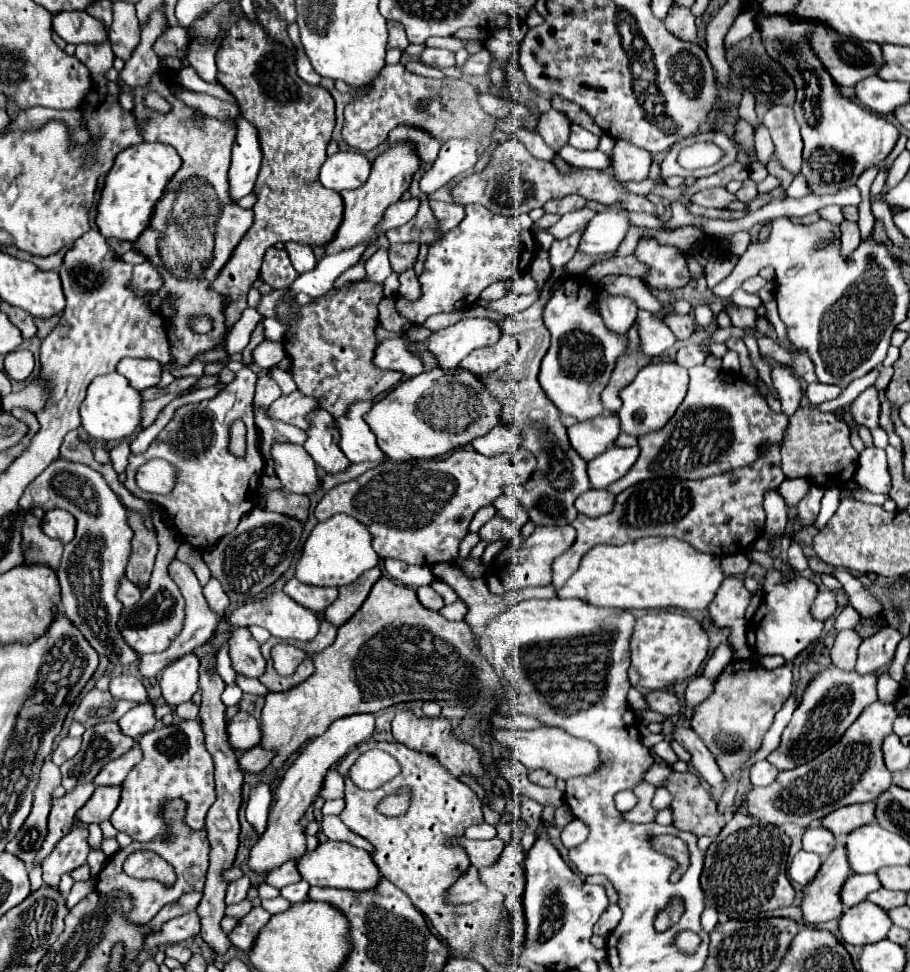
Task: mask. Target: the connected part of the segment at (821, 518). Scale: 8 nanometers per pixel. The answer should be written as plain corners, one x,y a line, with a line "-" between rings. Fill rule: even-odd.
826,488
824,498
822,498
822,510
820,510
814,526
822,528
830,520
830,516
836,512
838,504
840,504
840,488

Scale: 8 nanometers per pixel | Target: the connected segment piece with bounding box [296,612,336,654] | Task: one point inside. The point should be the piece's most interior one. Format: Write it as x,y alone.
325,637

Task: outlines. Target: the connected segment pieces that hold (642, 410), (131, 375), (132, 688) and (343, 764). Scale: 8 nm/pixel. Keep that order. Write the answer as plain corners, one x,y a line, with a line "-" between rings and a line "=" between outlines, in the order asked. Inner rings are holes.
672,362
648,364
636,374
634,382
628,384
620,392
622,408
618,410
618,418
622,422
620,424
622,432
640,438
654,430
662,430
662,426
666,426
666,422
674,416
674,412
682,404
686,390
688,390
688,370
686,368
672,364
=
122,358
122,362
118,362
116,372
122,374
124,378
128,378
130,386
134,386
134,390
144,390
144,388
152,388
158,384
160,380
160,364
154,360
140,360
140,358
=
120,674
110,680
110,694
116,700
136,700
138,703
146,704
150,702
142,682
136,676
130,674
=
362,742
336,764
336,770
346,774
352,762
372,746
378,746
394,756
402,770
388,784
372,792
364,792
346,780
346,808
340,818
352,832
360,834
376,848
374,862
380,872
408,894
412,904
432,922
442,938
446,938
450,948
462,954
470,952
470,942
474,942
476,936
486,934
488,926
502,920
504,916
504,895
484,886
478,870
470,866
466,850
462,846
450,844
450,840
456,836
460,838
468,826
482,822
482,804
466,784
462,784
458,778
452,778
442,766
438,766
436,758
408,750
396,742
-
402,786
410,788
408,810
402,816
384,816
378,810
378,804
382,798
396,794
396,790
-
464,868
468,870
464,872
-
454,880
457,881
454,883

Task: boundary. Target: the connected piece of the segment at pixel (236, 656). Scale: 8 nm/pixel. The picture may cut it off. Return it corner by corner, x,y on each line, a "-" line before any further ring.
234,628
228,638
230,660
236,674
246,678
260,678
266,668
266,660
260,654
260,644
252,638
248,628

